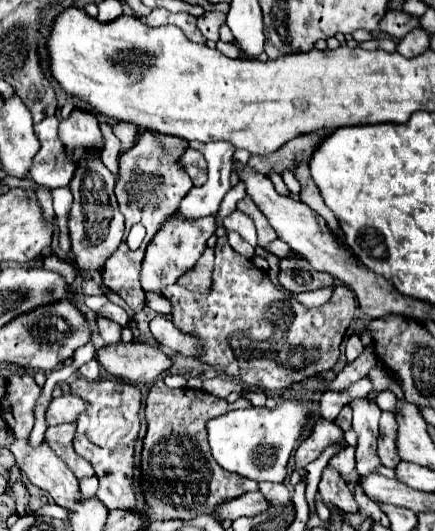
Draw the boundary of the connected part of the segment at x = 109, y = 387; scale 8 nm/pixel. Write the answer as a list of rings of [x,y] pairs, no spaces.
[[[77,378],[71,382],[71,392],[83,396],[91,406],[77,418],[77,432],[73,440],[75,452],[89,460],[99,476],[99,490],[97,496],[101,502],[113,510],[129,510],[133,508],[133,448],[135,438],[139,434],[139,406],[141,406],[141,392],[137,386],[119,382],[117,378],[107,378],[99,382],[85,382]]]

